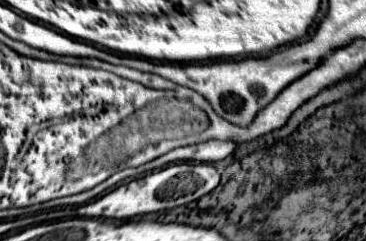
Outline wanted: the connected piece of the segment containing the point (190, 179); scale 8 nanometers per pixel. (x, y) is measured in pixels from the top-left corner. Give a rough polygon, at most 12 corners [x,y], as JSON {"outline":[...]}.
{"outline":[[175,163],[78,206],[127,219],[211,193],[209,163]]}

